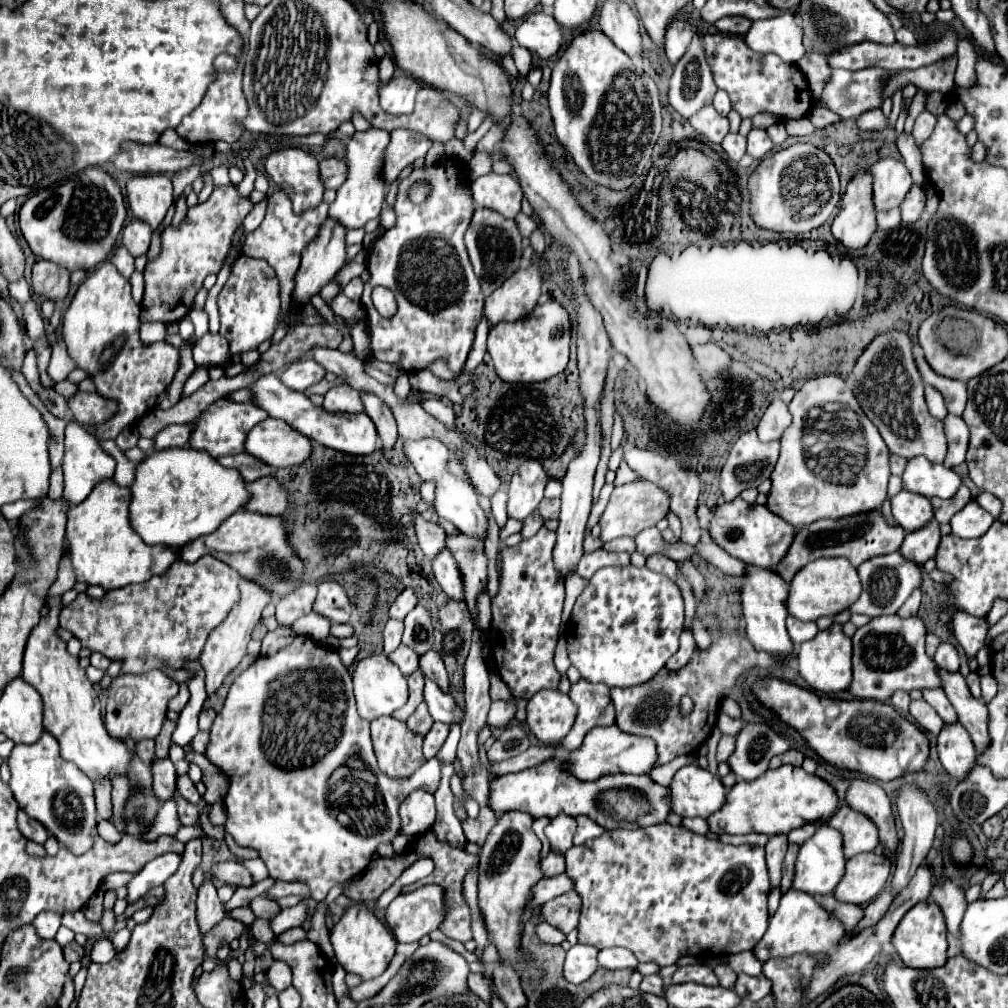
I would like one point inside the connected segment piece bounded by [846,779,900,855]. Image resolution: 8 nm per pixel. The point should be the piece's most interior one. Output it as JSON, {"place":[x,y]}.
{"place":[865,796]}

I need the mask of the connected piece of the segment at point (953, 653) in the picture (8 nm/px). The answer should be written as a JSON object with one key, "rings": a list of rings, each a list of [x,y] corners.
{"rings":[[[940,643],[934,661],[938,661],[938,667],[944,671],[958,671],[958,651],[950,643]]]}

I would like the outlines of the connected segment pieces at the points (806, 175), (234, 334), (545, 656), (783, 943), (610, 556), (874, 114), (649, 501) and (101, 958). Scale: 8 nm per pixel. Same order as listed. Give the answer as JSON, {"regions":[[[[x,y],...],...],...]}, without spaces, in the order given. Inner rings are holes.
{"regions":[[[[812,143],[782,149],[754,169],[748,181],[750,213],[758,227],[776,233],[806,233],[820,227],[840,199],[840,181],[832,159]]],[[[240,257],[232,267],[230,279],[218,295],[220,335],[228,339],[232,355],[258,349],[258,345],[274,335],[280,315],[280,283],[266,261]]],[[[542,527],[534,537],[522,539],[518,545],[502,549],[502,573],[500,573],[500,591],[492,601],[492,655],[498,667],[498,673],[514,693],[514,697],[530,699],[540,689],[558,689],[560,675],[554,667],[554,647],[558,641],[560,615],[564,605],[564,581],[552,565],[552,551],[556,545],[556,533]]],[[[788,889],[782,895],[776,913],[768,919],[768,929],[764,937],[756,943],[754,955],[762,963],[772,957],[790,957],[796,953],[826,955],[826,953],[832,953],[842,939],[844,939],[844,927],[836,917],[832,917],[832,913],[820,907],[812,895],[798,893],[796,889]]],[[[604,549],[592,551],[592,553],[584,553],[580,563],[578,563],[578,575],[584,579],[590,579],[598,569],[602,567],[622,567],[630,563],[630,555],[628,553],[608,553]]],[[[872,109],[866,115],[862,113],[856,119],[856,123],[858,123],[858,127],[862,131],[882,131],[886,127],[886,117],[884,117],[884,113],[880,109]]],[[[640,479],[632,483],[624,483],[620,487],[614,487],[608,507],[600,519],[602,533],[600,537],[604,541],[612,541],[616,537],[636,537],[642,529],[656,525],[660,519],[664,519],[670,511],[670,493],[652,481]]],[[[100,937],[94,943],[92,953],[90,953],[90,957],[92,957],[94,963],[108,963],[114,955],[116,955],[116,951],[114,951],[114,945],[112,945],[112,941],[108,937]]]]}

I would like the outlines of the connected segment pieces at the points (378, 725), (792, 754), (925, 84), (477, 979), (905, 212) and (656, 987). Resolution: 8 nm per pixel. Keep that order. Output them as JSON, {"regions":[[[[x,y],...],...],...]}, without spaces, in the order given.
{"regions":[[[[394,717],[372,721],[372,743],[378,767],[392,779],[404,779],[414,773],[412,763],[426,763],[422,755],[422,735],[412,733],[406,723]]],[[[794,749],[786,751],[784,755],[780,755],[780,763],[782,763],[782,765],[788,763],[788,765],[792,765],[792,767],[800,767],[802,761],[804,761],[804,755],[802,755],[800,751],[794,751]]],[[[954,54],[916,70],[903,70],[892,79],[889,79],[889,82],[886,82],[883,100],[891,96],[894,90],[909,83],[913,83],[918,88],[926,91],[938,91],[942,94],[947,94],[954,86],[956,67],[957,57]]],[[[472,973],[472,975],[468,977],[470,991],[472,991],[474,995],[478,995],[486,1005],[490,1005],[490,997],[492,997],[492,985],[490,985],[490,979],[494,979],[494,977],[478,975],[478,973]]],[[[914,185],[914,187],[906,193],[904,201],[900,203],[902,221],[904,221],[904,223],[914,223],[914,221],[918,221],[922,209],[924,209],[924,203],[926,203],[926,193],[924,193],[924,189],[918,187],[918,185]]],[[[648,975],[648,977],[644,977],[644,981],[640,983],[640,991],[648,991],[648,993],[652,993],[652,995],[662,995],[664,997],[664,989],[666,989],[666,985],[664,985],[664,981],[658,977],[658,975]]]]}

